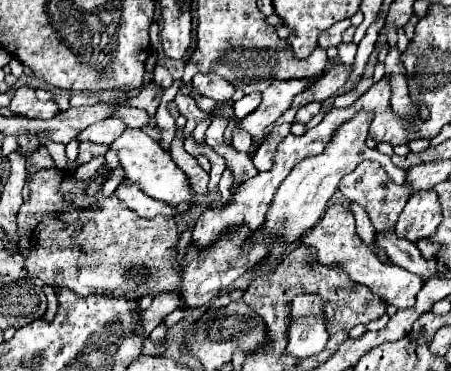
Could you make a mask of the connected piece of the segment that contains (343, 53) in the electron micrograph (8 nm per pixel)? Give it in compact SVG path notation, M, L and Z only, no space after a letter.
M340 43L338 45L338 57L342 63L352 65L354 63L354 55L356 55L356 43Z

